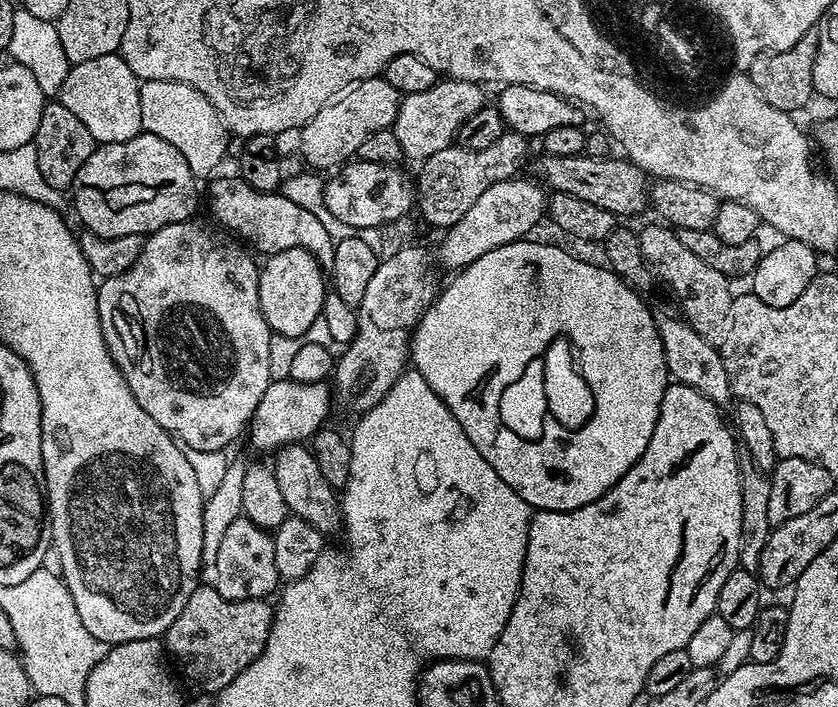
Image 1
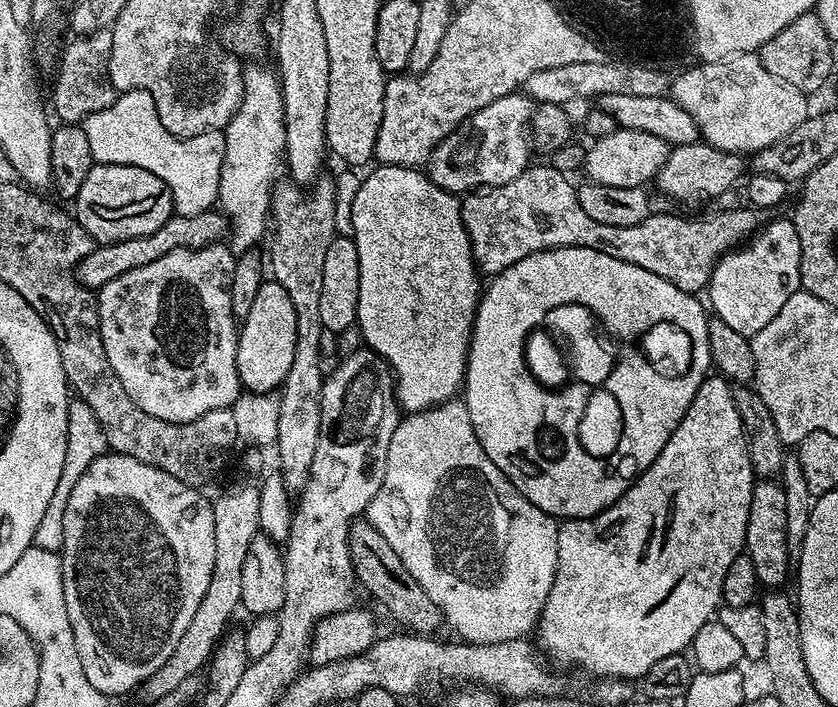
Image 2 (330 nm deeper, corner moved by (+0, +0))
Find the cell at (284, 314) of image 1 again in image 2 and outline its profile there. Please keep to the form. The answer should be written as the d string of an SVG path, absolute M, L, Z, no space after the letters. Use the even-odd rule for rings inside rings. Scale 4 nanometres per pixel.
M268 278L262 286L258 286L258 294L250 309L250 314L239 325L238 339L236 342L236 365L240 375L240 383L247 391L261 393L275 393L290 374L290 362L294 362L294 342L296 341L296 315L290 297L278 281Z

